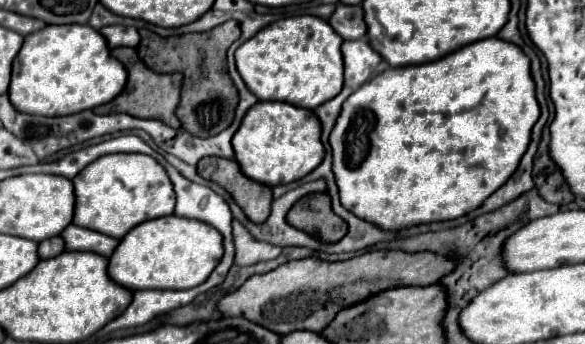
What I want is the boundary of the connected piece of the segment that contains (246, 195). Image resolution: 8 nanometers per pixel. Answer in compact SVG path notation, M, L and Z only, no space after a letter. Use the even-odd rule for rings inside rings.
M205 157L197 163L197 173L203 179L211 179L225 191L229 191L253 223L261 223L269 217L273 203L271 187L243 175L237 161L223 157Z

